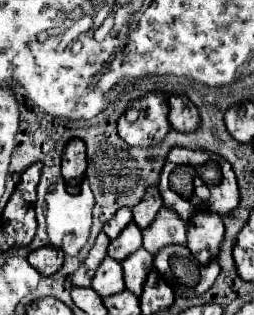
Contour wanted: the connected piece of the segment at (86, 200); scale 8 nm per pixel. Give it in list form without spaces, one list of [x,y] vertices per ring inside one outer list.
[[[59,180],[49,194],[45,196],[45,220],[47,220],[47,234],[49,242],[53,248],[61,248],[67,256],[77,256],[81,248],[89,240],[89,230],[91,230],[91,210],[93,210],[93,192],[89,188],[89,182],[85,180],[81,184],[79,194],[69,194],[65,190],[65,182]]]

